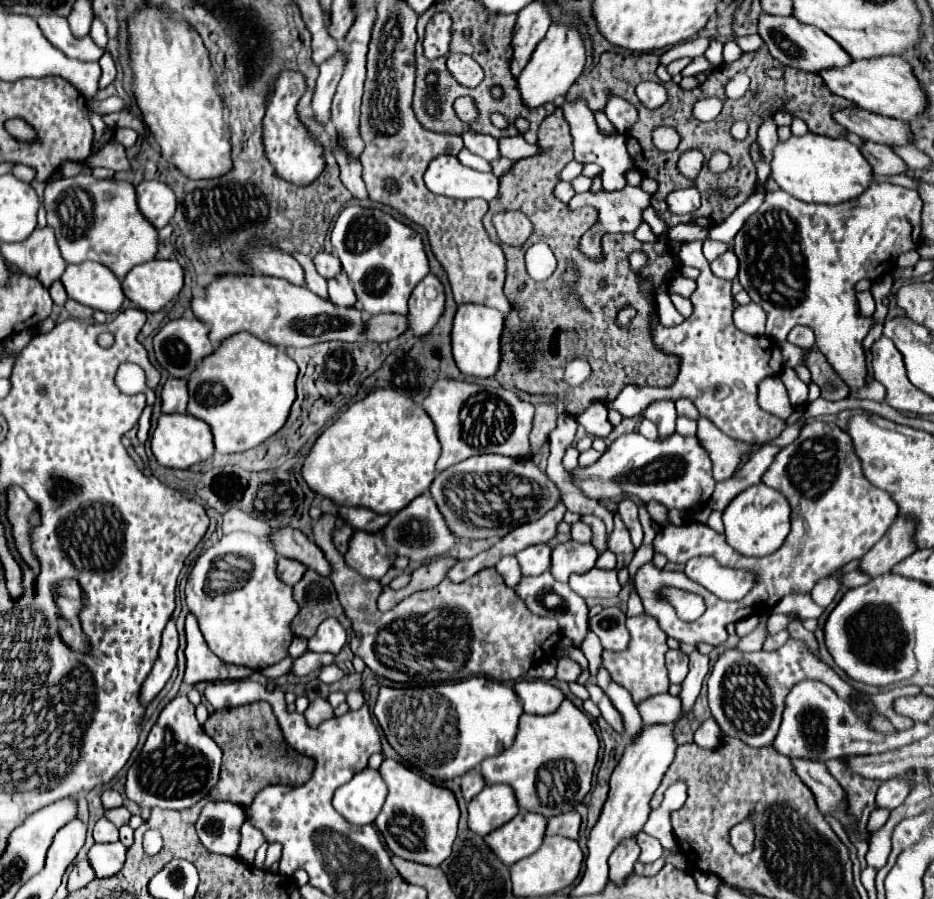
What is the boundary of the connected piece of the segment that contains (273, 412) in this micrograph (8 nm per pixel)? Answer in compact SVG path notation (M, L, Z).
M239 332L221 342L189 376L189 414L211 426L219 454L245 452L277 430L289 418L295 402L297 364L279 346L269 346L249 332Z

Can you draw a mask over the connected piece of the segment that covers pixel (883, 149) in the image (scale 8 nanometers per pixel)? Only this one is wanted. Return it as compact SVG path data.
M865 140L859 146L861 154L865 156L865 160L871 164L875 174L883 174L883 176L891 176L891 174L903 174L905 172L905 162L895 156L895 152L885 146L885 144L877 144L877 142L869 142Z

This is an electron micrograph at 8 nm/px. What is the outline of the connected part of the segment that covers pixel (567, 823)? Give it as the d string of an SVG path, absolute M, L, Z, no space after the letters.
M571 810L571 812L565 812L561 816L549 818L549 822L547 822L547 834L549 836L561 834L561 836L577 840L577 836L579 836L579 824L581 824L581 816L575 810Z

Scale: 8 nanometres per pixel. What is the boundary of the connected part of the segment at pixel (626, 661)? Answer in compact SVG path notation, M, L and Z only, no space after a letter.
M639 614L633 618L627 618L627 630L631 634L629 648L623 652L609 652L603 650L603 666L609 670L611 678L627 688L633 696L633 700L641 702L653 694L667 692L669 688L669 678L667 678L667 668L665 668L665 652L669 650L667 646L667 634L659 628L657 620L649 614Z

